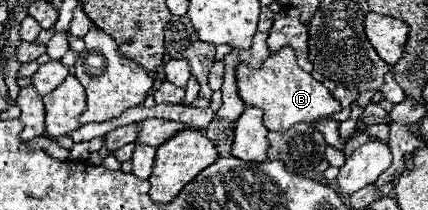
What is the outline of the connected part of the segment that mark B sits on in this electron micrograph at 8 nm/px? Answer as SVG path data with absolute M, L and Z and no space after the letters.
M283 47L271 53L259 69L251 69L247 63L237 63L235 79L239 87L239 97L243 99L243 103L265 111L265 127L269 131L287 131L289 127L301 121L313 123L341 109L339 101L333 99L329 89L323 83L315 81L309 73L305 73L297 65L297 57L291 47Z

